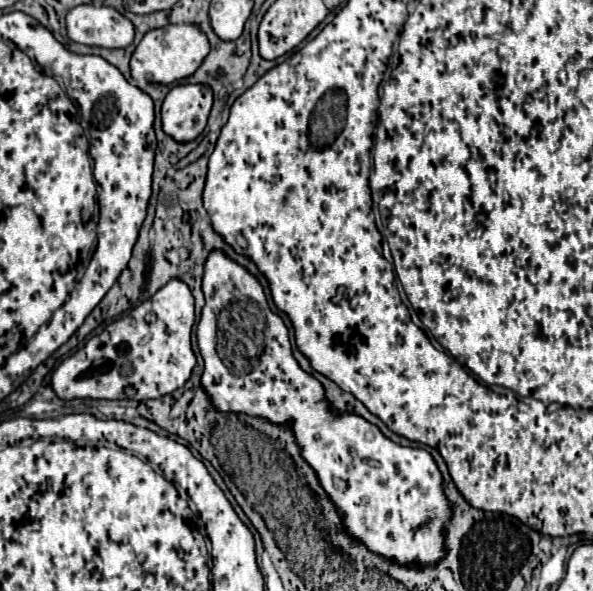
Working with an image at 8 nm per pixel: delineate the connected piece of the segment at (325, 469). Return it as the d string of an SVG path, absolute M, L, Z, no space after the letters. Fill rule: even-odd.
M222 250L208 252L202 290L206 304L196 326L196 338L204 358L202 386L212 398L212 404L224 412L244 412L272 422L292 420L296 438L300 438L300 446L304 446L304 458L316 470L320 484L344 514L344 526L348 526L352 538L362 538L372 552L396 558L402 564L410 564L412 560L418 560L418 564L432 564L440 560L444 556L442 528L450 518L450 504L444 498L442 476L434 458L426 450L406 448L392 442L374 424L360 416L330 414L324 388L294 360L288 330L282 318L270 310L262 284L254 274L250 274L236 260L228 258Z

